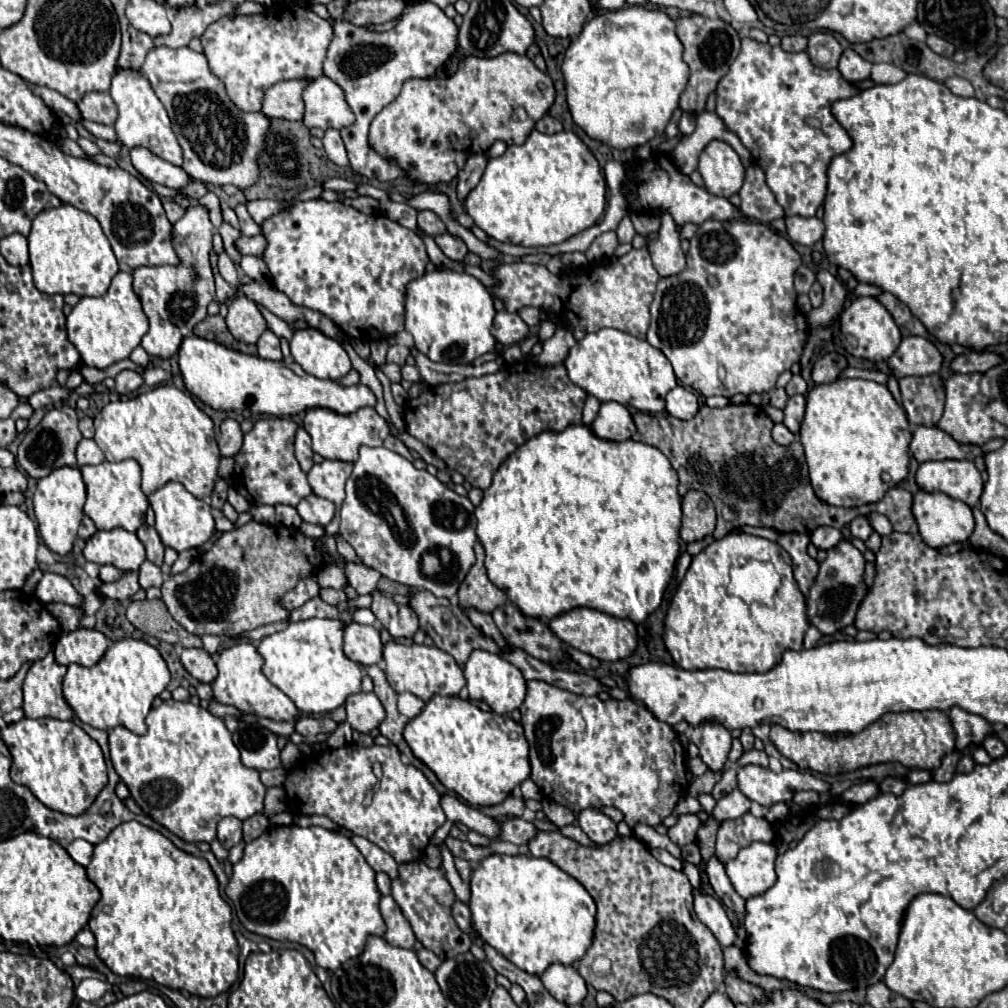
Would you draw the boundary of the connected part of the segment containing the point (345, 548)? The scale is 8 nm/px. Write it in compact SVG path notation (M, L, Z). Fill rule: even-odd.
M335 534L335 538L337 538L337 550L339 550L339 554L341 554L347 562L357 562L355 550L341 538L341 534Z

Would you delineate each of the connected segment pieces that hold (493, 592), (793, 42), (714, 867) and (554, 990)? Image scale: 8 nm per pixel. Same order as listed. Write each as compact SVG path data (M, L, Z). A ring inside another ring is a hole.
M477 542L475 546L475 554L477 554L477 562L475 566L469 570L465 582L459 588L459 606L463 610L469 608L477 608L479 612L491 614L495 608L503 606L507 602L507 594L503 590L499 590L495 584L491 584L491 580L487 578L485 572L485 552L483 546Z
M793 34L793 36L783 36L781 38L781 48L785 52L801 52L807 48L807 38L801 34Z
M715 856L707 862L707 876L709 876L709 882L711 882L713 892L717 894L717 898L721 898L721 902L727 908L731 908L737 916L745 916L745 898L741 898L735 892L729 876L725 874L723 864Z
M553 964L541 974L541 982L551 992L551 996L567 1006L581 1004L587 996L587 984L573 966Z

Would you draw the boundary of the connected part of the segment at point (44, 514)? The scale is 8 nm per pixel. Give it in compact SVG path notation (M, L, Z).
M59 468L37 482L37 490L33 496L35 518L41 540L51 552L61 556L71 552L77 538L79 522L83 518L83 504L85 504L85 482L79 468Z

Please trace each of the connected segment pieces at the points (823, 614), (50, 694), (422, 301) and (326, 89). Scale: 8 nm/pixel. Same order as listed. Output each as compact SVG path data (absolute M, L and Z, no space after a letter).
M841 540L835 548L827 550L827 560L821 562L815 584L811 586L811 592L807 596L809 622L817 626L821 634L835 634L853 624L855 612L867 592L867 586L863 582L863 570L865 558L851 542Z
M53 652L33 662L23 682L23 712L27 718L73 718L73 710L61 694L65 672L67 666L57 664Z
M433 270L407 286L405 330L413 336L415 348L433 362L469 364L481 354L493 352L497 340L491 336L495 318L493 298L473 276L453 270Z
M321 76L319 80L313 80L305 92L305 116L303 122L309 128L345 128L355 122L355 114L351 112L343 90L339 84L329 80L327 76Z

